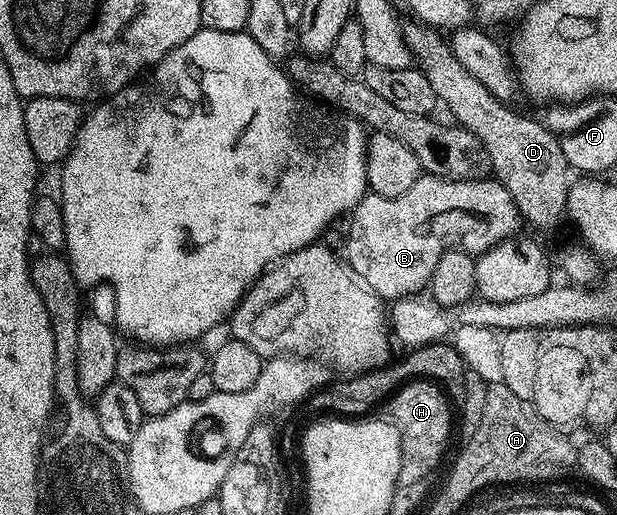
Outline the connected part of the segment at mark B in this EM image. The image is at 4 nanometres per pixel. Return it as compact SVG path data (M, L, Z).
M419 175L416 185L400 197L385 199L367 193L349 214L350 227L342 243L340 255L351 271L383 301L393 301L404 295L419 294L429 284L436 261L451 249L461 248L477 257L500 241L519 234L520 216L508 189L493 177L481 179L442 179L439 175Z

